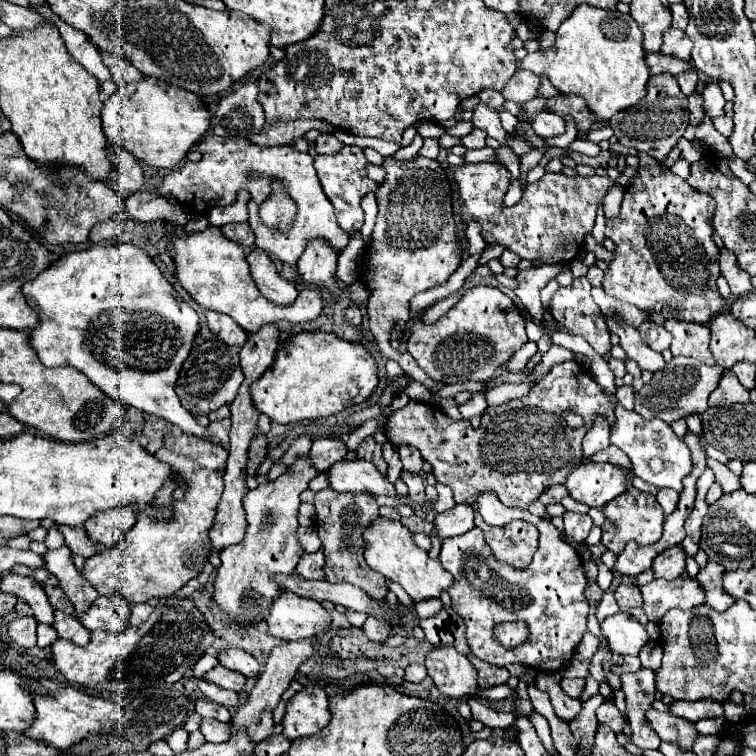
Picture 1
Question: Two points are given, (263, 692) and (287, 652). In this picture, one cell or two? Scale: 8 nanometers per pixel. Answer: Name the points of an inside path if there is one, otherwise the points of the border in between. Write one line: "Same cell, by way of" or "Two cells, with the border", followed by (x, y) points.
Same cell, by way of (267, 693)

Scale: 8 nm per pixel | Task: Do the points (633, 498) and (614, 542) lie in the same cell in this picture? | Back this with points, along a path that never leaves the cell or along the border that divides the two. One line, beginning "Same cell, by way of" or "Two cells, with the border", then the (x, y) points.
Same cell, by way of (625, 520)

